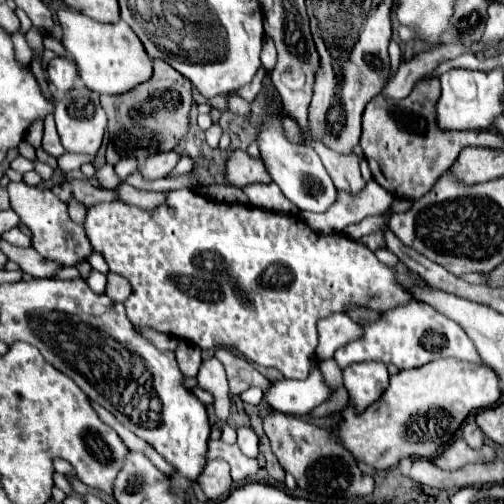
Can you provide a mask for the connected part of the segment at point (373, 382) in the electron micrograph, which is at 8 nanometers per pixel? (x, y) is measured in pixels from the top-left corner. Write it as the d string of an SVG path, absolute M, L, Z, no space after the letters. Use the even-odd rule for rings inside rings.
M383 362L351 364L343 368L343 384L353 408L357 412L365 412L365 408L379 400L389 386L387 366Z

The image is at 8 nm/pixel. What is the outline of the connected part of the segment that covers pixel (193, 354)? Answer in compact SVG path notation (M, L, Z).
M179 340L177 342L177 362L179 362L179 370L185 376L197 376L199 366L201 366L201 348L197 348L197 344L189 344L187 340Z

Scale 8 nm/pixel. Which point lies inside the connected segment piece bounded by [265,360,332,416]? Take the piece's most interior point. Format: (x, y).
(297, 397)

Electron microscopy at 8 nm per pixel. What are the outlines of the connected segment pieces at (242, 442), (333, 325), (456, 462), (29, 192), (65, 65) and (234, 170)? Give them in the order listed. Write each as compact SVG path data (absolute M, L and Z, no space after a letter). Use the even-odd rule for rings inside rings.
M239 428L237 430L237 446L241 448L241 452L245 452L245 456L249 458L257 458L259 454L259 440L257 440L257 434L253 432L253 428Z
M331 314L323 320L319 320L317 330L319 330L319 344L317 344L315 356L319 360L333 356L333 352L337 348L345 346L351 340L361 338L361 328L345 314Z
M457 438L441 456L433 458L431 462L443 470L457 470L465 464L473 464L473 462L489 462L495 456L495 452L489 446L481 446L479 450L473 450L465 444L463 438Z
M11 182L7 190L11 198L11 208L21 216L21 222L33 232L33 248L41 256L45 256L47 260L57 260L63 266L73 266L81 260L87 260L87 256L91 254L91 244L85 236L85 230L69 218L65 202L61 202L51 190L41 190L25 182Z
M55 58L47 64L47 72L49 72L49 80L51 84L59 90L59 92L69 92L75 86L77 80L77 66L73 60L67 58Z
M235 150L227 162L227 180L233 186L247 186L247 184L269 184L271 176L267 174L263 160L255 160L251 158L247 152L243 150Z

